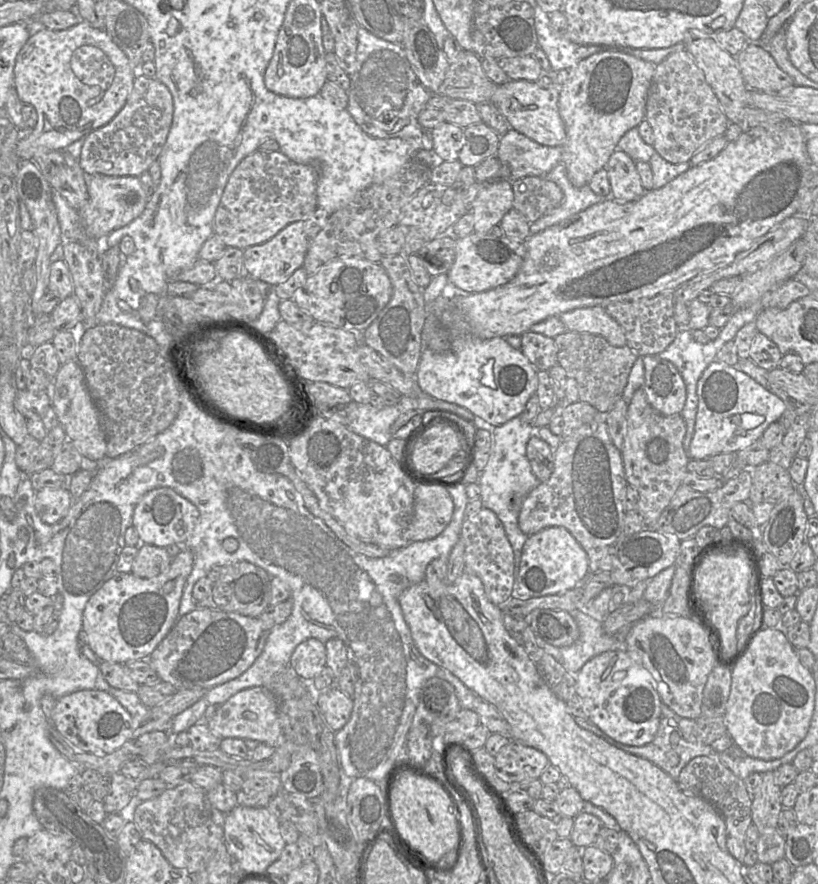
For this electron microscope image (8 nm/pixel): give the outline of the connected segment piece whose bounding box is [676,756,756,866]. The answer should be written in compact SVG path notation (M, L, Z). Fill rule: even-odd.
M699 756L686 764L676 782L682 793L706 802L723 819L726 826L727 850L744 866L746 832L749 827L756 825L752 820L752 796L748 793L743 780L736 777L718 757Z

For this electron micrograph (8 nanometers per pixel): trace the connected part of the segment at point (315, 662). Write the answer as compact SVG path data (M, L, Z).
M315 638L300 643L293 651L289 666L303 679L313 679L326 666L325 644Z

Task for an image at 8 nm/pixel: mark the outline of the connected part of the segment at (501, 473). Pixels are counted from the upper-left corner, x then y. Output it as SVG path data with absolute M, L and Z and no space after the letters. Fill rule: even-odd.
M519 416L495 426L491 432L491 454L477 481L481 490L480 499L483 508L493 511L503 524L506 536L513 548L516 567L518 567L523 546L528 538L528 535L523 533L518 526L520 507L524 498L540 483L531 470L526 456L526 445L531 437L537 436L539 428L522 421Z

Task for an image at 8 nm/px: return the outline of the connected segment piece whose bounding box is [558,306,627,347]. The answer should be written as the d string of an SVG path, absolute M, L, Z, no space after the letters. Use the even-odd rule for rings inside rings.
M601 306L577 308L558 317L568 331L598 335L616 347L627 345L624 329Z

